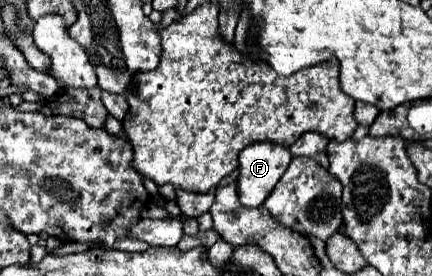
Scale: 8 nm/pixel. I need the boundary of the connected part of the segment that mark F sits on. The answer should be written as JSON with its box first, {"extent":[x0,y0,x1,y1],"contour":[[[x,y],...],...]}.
{"extent":[237,143,291,207],"contour":[[[253,143],[239,153],[237,193],[243,207],[259,207],[291,163],[287,147],[277,143]]]}

